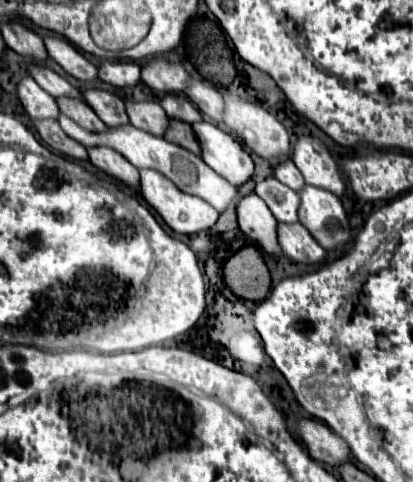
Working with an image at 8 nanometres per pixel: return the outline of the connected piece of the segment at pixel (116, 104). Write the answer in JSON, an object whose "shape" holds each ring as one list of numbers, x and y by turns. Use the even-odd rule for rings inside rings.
{"shape":[[86,89,84,93,86,103,96,111,96,115,106,123,106,125,120,125,120,123,128,123,128,115,124,111,124,101,116,95,112,95,110,91,104,89]]}

